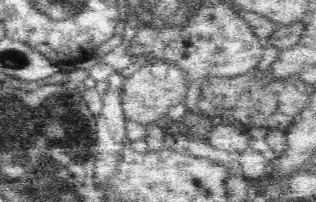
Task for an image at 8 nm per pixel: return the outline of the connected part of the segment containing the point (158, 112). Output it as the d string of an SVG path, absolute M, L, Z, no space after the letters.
M150 58L141 69L127 74L124 86L124 105L127 119L142 124L162 120L177 104L185 104L185 94L189 90L188 72L177 63L161 58Z

